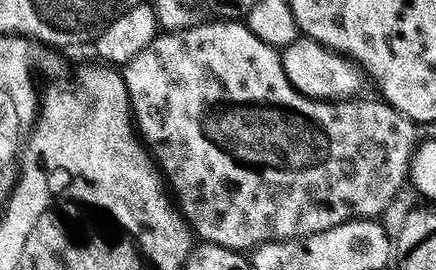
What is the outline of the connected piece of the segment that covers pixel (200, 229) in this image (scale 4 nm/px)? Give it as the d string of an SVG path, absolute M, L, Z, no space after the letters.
M213 19L210 22L202 21L191 28L158 32L153 41L147 43L147 47L139 51L139 55L135 55L135 59L123 66L129 108L139 136L147 146L158 170L163 174L180 208L181 216L189 222L190 230L202 242L210 245L222 245L234 251L252 251L268 241L290 241L296 237L306 237L342 225L344 221L380 218L380 213L396 199L401 184L406 184L413 150L419 144L418 126L380 99L332 102L304 97L287 79L280 52L272 45L263 43L263 39L252 33L248 25L237 19Z

